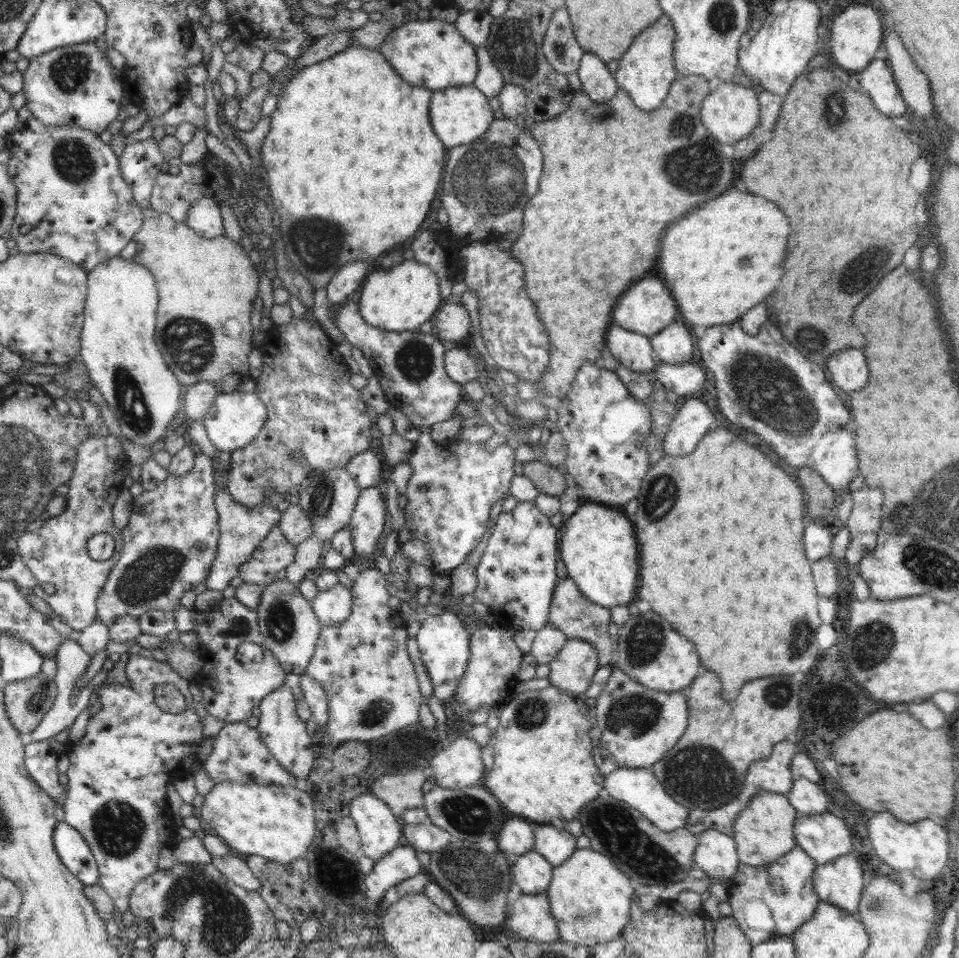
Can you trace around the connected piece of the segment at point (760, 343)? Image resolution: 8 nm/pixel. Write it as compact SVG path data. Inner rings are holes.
M740 324L707 327L699 338L699 350L706 370L714 375L717 406L725 418L736 426L744 426L744 430L758 432L758 436L796 470L798 466L811 468L832 490L849 492L850 482L859 470L855 447L856 424L850 410L844 406L844 400L826 381L821 365L804 357L774 324L762 326L755 335L742 330Z

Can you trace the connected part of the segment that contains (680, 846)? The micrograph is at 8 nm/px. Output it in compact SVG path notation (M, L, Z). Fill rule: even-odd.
M598 795L598 798L586 803L578 818L584 824L584 834L590 838L590 848L608 856L635 885L678 885L691 878L689 872L695 861L697 835L686 826L672 832L660 830L638 810L610 795L606 798Z

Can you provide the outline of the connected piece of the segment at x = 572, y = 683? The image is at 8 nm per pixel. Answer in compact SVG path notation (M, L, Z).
M567 639L549 664L551 684L575 697L584 696L599 667L594 645L580 639Z

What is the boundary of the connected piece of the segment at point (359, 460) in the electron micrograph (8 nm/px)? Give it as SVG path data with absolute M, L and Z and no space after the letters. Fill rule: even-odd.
M371 449L355 454L345 467L354 481L358 483L360 490L364 487L368 488L380 484L382 464Z

